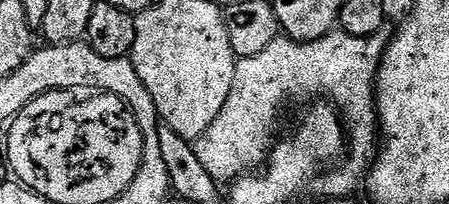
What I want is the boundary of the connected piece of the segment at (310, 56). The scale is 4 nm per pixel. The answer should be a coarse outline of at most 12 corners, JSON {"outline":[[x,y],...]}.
{"outline":[[384,33],[278,36],[240,59],[195,143],[218,184],[264,167],[289,101],[374,149]]}

